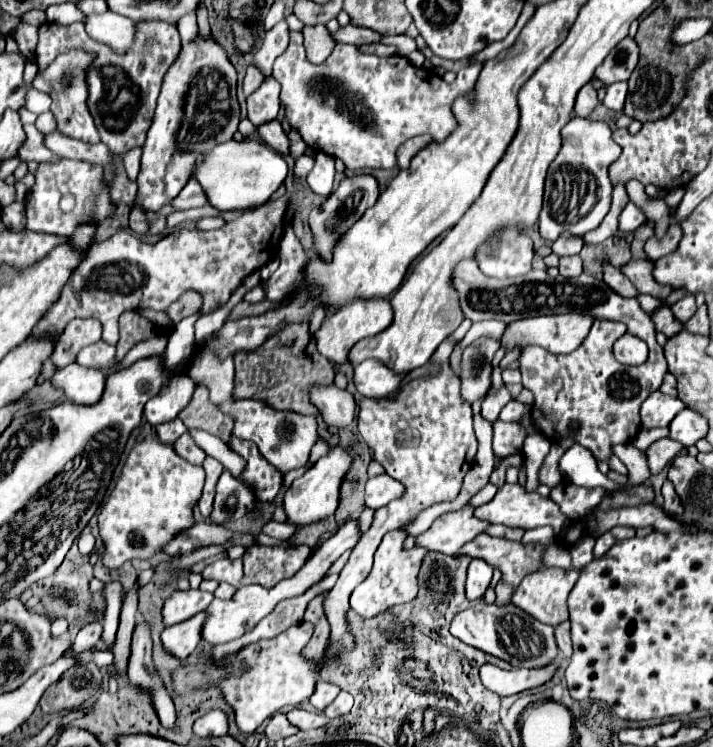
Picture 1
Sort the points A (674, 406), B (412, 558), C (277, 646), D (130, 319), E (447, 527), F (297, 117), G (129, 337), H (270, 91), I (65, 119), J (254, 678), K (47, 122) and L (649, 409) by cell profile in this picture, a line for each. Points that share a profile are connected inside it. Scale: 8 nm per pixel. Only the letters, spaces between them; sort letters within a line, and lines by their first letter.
A L
B
C J
D G
E
F
H
I
K

